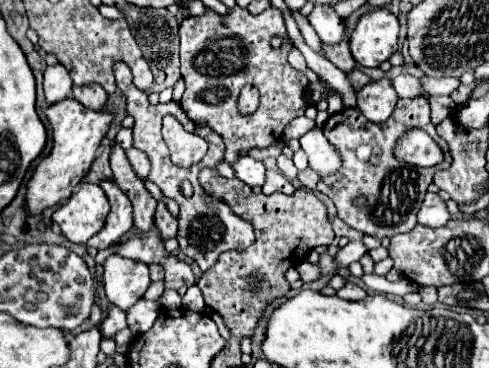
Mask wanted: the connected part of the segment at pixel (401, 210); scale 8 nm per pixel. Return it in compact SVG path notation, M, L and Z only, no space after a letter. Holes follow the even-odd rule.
M411 98L411 100L399 100L395 112L385 124L373 124L369 122L359 108L343 108L341 112L329 116L329 120L323 126L323 134L329 140L331 146L335 146L341 166L331 176L321 176L311 167L299 172L299 182L307 190L319 190L327 194L335 206L339 218L355 228L361 234L375 236L377 240L391 238L395 234L411 232L417 226L417 212L423 204L423 198L427 194L429 184L433 182L433 174L437 170L443 170L449 166L451 156L447 144L437 136L435 126L429 118L429 102L427 98ZM413 128L425 130L441 148L443 148L443 162L439 162L433 168L419 168L419 166L407 166L395 158L395 144L397 140ZM365 148L369 154L361 156L359 150ZM405 170L405 172L403 172ZM363 196L367 200L365 206L355 206L353 200Z

